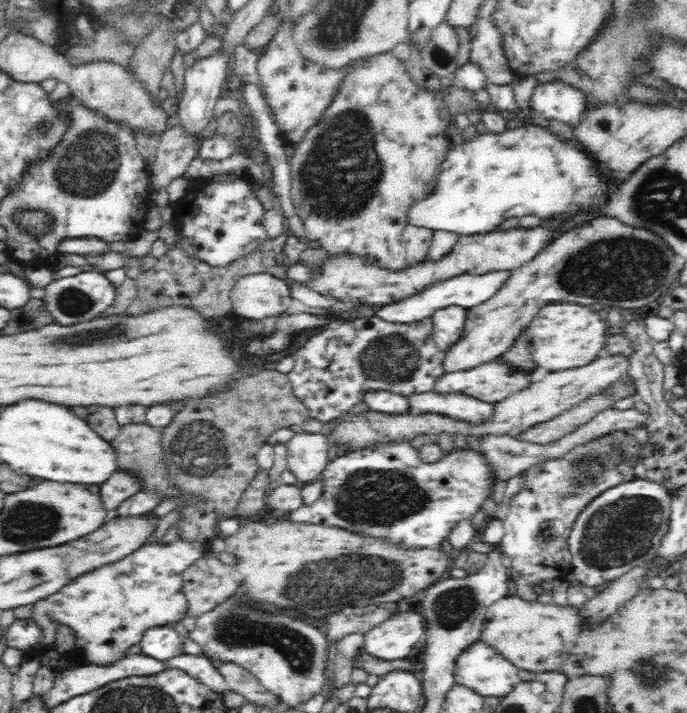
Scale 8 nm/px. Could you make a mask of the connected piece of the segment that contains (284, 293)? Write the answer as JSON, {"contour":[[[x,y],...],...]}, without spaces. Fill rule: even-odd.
{"contour":[[[268,273],[247,274],[231,292],[232,310],[244,318],[264,320],[286,312],[292,304],[289,282]]]}

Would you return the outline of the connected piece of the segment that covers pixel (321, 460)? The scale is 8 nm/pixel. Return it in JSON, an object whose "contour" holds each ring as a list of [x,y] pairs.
{"contour":[[[295,433],[286,442],[286,468],[297,480],[298,486],[318,482],[320,474],[328,465],[333,447],[328,435],[321,433]]]}

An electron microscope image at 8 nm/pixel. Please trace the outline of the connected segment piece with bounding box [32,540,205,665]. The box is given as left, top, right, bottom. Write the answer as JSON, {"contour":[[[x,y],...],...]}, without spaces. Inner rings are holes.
{"contour":[[[157,542],[144,544],[132,554],[124,556],[114,564],[100,566],[88,574],[82,574],[72,583],[68,583],[57,594],[34,604],[32,617],[44,627],[44,645],[54,645],[56,626],[65,624],[71,628],[76,636],[75,650],[81,660],[79,664],[108,664],[128,655],[128,648],[141,639],[143,632],[148,627],[164,626],[180,621],[186,614],[186,597],[183,592],[183,572],[204,556],[203,544],[197,542],[180,542],[160,546]]]}

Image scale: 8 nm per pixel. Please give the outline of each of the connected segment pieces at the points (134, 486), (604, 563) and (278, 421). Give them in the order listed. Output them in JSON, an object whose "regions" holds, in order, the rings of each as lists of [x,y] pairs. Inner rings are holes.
{"regions":[[[[118,471],[118,474],[112,474],[99,486],[100,502],[105,512],[110,512],[110,510],[116,510],[128,498],[134,497],[139,492],[142,483],[134,479],[134,476]]],[[[642,476],[612,486],[592,499],[576,516],[567,540],[572,555],[570,574],[566,578],[569,584],[595,588],[599,591],[610,582],[622,578],[626,572],[634,570],[636,566],[642,566],[652,560],[656,556],[662,536],[668,530],[671,499],[663,484],[651,482]]],[[[266,370],[256,374],[256,378],[248,378],[248,382],[240,382],[240,386],[236,386],[232,394],[224,394],[224,398],[212,398],[212,402],[198,404],[188,402],[188,406],[178,410],[168,426],[160,430],[163,458],[180,488],[210,500],[219,511],[220,520],[232,519],[236,515],[237,503],[260,470],[256,461],[260,447],[267,446],[268,438],[276,430],[301,425],[306,420],[310,420],[310,409],[294,394],[288,374]]]]}

